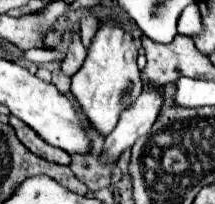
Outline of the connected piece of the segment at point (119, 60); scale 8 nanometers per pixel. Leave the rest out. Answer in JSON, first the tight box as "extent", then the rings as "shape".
{"extent":[72,24,142,136],"shape":[[[102,24],[88,48],[88,56],[82,68],[72,76],[72,94],[86,114],[90,128],[102,136],[108,136],[122,110],[126,110],[142,94],[142,78],[136,66],[138,50],[134,46],[132,34],[126,34],[120,26]]]}

